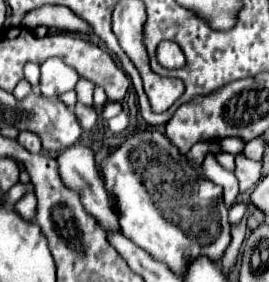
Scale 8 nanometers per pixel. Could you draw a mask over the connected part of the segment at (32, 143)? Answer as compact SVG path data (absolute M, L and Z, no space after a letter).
M22 131L22 133L16 137L16 141L18 141L26 151L30 151L30 153L42 151L42 145L40 145L38 137L34 137L34 133L30 133L30 131Z

